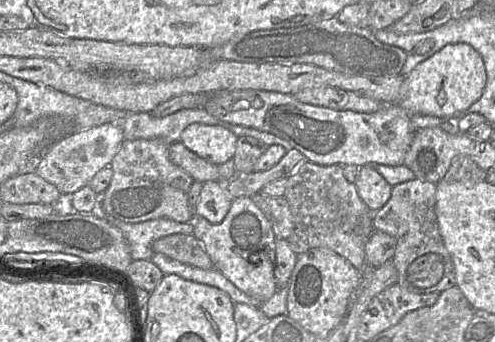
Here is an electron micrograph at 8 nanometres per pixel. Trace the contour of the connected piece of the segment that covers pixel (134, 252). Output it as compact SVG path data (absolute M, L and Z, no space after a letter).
M160 218L140 223L125 223L109 219L123 234L130 247L132 260L148 260L155 254L152 244L155 240L173 234L193 233L193 222L179 223L172 219Z

